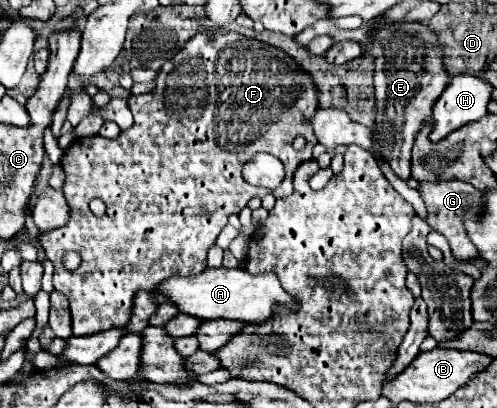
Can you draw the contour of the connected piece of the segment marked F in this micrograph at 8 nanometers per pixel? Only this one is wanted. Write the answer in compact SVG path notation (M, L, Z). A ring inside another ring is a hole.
M206 31L206 33L198 33L194 35L182 51L176 53L174 59L166 61L158 73L158 79L156 79L156 87L146 93L146 95L132 95L128 97L128 105L130 105L130 111L134 115L134 125L126 131L122 131L116 139L104 139L104 137L82 137L82 139L76 139L62 155L62 169L66 173L66 183L64 183L64 197L68 201L68 207L70 207L70 221L60 227L60 229L54 229L50 233L44 233L40 235L40 243L42 247L46 249L46 255L48 259L54 263L54 289L64 293L70 301L70 311L72 311L72 331L74 335L84 335L84 333L98 333L98 331L106 331L110 327L124 327L128 321L130 321L130 313L132 313L132 301L134 301L134 295L138 289L152 289L152 285L160 285L160 281L166 281L168 277L174 277L174 275L180 275L180 277L188 277L188 275L196 275L196 273L202 273L204 267L206 267L206 251L214 245L218 233L222 231L222 227L228 223L228 215L230 213L240 213L248 201L252 197L264 197L270 193L270 189L264 189L264 187L254 187L250 183L246 183L242 179L242 165L246 163L246 159L250 159L252 155L260 153L260 151L266 151L266 153L274 153L274 157L278 157L284 167L286 167L286 179L282 181L280 187L272 189L272 195L276 199L284 199L288 195L294 193L294 187L292 187L292 177L294 177L294 171L300 163L304 161L310 161L312 159L312 149L316 145L316 137L312 137L312 127L308 125L308 117L312 117L312 113L316 113L318 109L318 101L294 101L298 91L304 89L304 91L312 91L314 89L314 83L312 83L312 77L308 73L304 73L300 67L294 67L290 69L286 65L286 55L280 53L278 49L272 49L264 43L258 43L254 39L248 39L240 33L212 33L212 31ZM214 35L222 35L222 39L226 39L228 43L236 43L238 47L250 47L250 49L244 49L244 51L238 51L234 45L226 45L222 47L222 39L214 37ZM254 49L264 49L270 53L270 57L266 57L262 51L254 51ZM296 137L304 137L308 141L308 147L296 151L292 149L294 145L294 139ZM90 199L102 199L106 203L106 213L104 217L94 217L88 209L88 201ZM68 251L78 251L80 257L82 257L82 265L76 269L76 271L68 271L64 269L62 265L62 257L64 253Z

